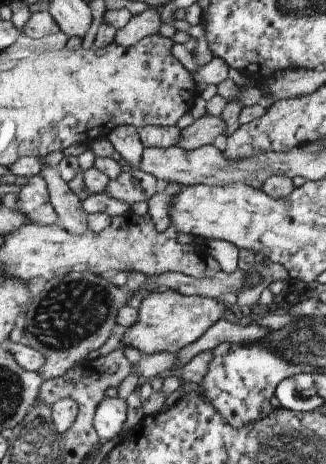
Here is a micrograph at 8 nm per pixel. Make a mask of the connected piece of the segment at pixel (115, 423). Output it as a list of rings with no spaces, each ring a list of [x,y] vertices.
[[[120,397],[103,399],[96,408],[93,417],[93,428],[102,441],[118,436],[125,427],[127,418],[127,401]]]

